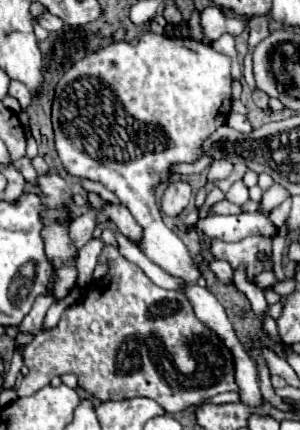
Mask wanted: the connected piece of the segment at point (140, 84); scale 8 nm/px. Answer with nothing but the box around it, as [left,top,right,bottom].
[52,32,258,406]

